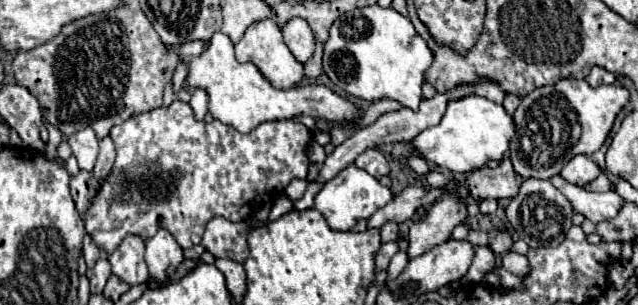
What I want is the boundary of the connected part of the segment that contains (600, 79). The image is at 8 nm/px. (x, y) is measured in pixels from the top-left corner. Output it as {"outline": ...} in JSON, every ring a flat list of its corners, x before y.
{"outline":[[593,67,591,73,585,77,585,81,591,85,591,87,599,87,599,85,609,85,609,83,615,83,615,75,607,69,601,69,601,67]]}

